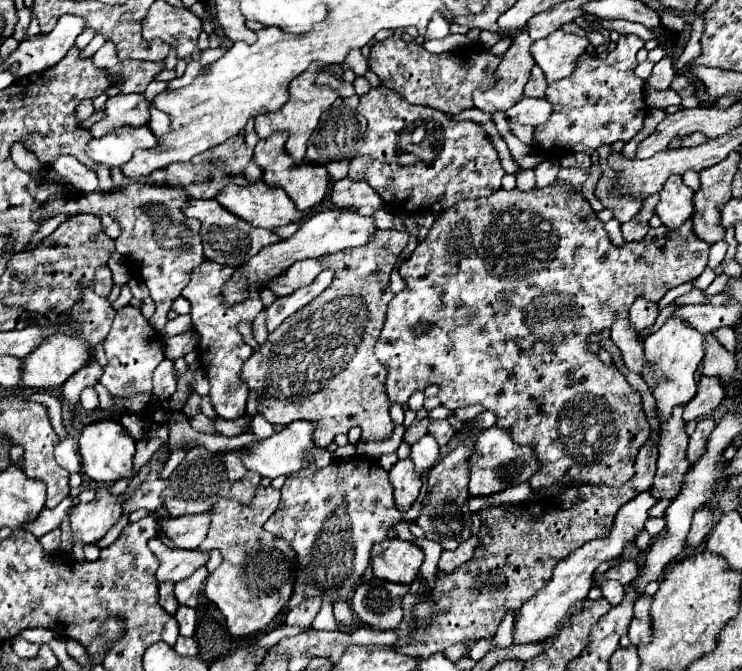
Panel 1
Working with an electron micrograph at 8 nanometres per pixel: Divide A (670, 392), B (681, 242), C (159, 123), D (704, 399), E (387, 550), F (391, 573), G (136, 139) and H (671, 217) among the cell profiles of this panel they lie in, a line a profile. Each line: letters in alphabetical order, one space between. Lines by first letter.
A
B
C
D
E F
G
H

